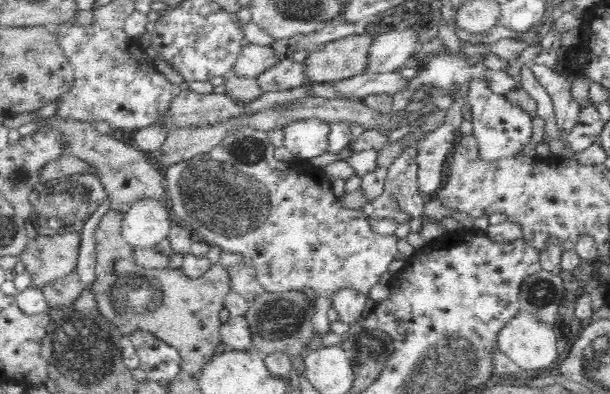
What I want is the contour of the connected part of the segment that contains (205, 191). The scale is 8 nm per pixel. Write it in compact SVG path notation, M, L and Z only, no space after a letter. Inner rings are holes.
M244 125L232 128L208 152L181 160L165 169L165 190L174 214L190 224L192 230L200 234L202 242L218 246L226 252L248 256L254 264L257 279L267 292L312 287L318 293L314 304L314 338L311 338L316 340L331 332L328 311L333 294L339 288L352 287L368 295L369 288L380 281L380 276L388 270L399 252L399 239L395 235L374 232L363 210L350 210L340 205L339 198L332 191L332 178L318 166L314 167L310 162L296 164L278 160L274 149L266 131Z

